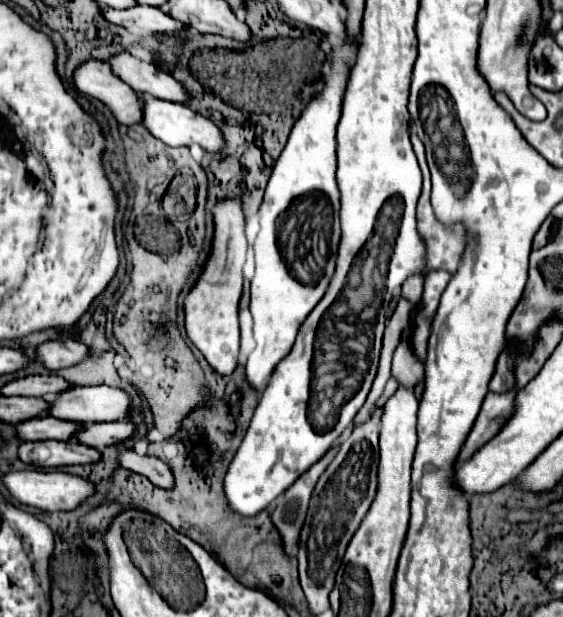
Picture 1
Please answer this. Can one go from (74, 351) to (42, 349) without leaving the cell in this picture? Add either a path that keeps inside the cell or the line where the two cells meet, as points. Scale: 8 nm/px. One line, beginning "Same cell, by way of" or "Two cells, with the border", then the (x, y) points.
Same cell, by way of (70, 356)

